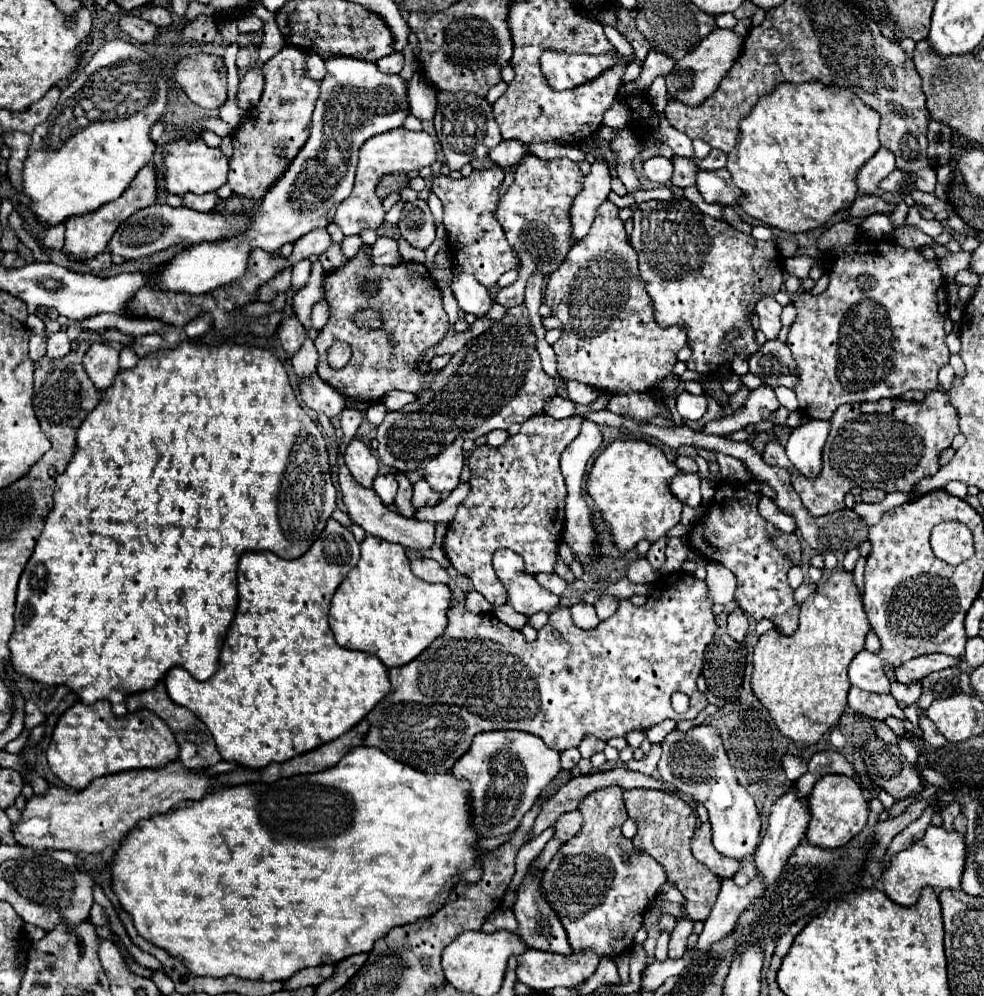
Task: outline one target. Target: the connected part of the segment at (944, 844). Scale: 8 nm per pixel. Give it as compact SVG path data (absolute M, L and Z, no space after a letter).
M931 825L921 839L921 843L915 843L913 847L897 853L891 859L891 867L883 873L883 891L889 895L891 901L911 907L917 903L919 893L923 887L933 889L959 889L961 887L961 875L965 871L965 835L959 831L947 831L945 827Z

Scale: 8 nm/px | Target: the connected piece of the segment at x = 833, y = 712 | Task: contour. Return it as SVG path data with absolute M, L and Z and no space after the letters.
M835 571L801 605L801 623L795 635L785 637L771 629L759 637L753 653L751 689L779 731L799 749L817 743L839 721L851 687L847 667L863 649L867 631L869 621L851 573Z

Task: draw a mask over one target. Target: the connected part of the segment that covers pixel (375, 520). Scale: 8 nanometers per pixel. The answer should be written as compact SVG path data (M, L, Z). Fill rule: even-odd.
M341 441L341 443L339 443L339 453L337 453L337 459L339 459L339 489L341 489L341 497L343 497L345 511L347 511L347 515L351 517L351 521L357 523L357 525L361 525L361 527L367 531L367 535L375 535L375 537L381 537L381 539L391 541L391 543L399 543L399 545L409 547L409 549L421 549L421 551L431 549L434 544L436 524L399 517L397 513L389 511L389 509L381 503L381 499L377 499L377 495L375 495L373 489L363 489L361 485L357 485L355 479L351 479L349 469L347 469L345 461L343 461L345 447L347 447L347 443Z

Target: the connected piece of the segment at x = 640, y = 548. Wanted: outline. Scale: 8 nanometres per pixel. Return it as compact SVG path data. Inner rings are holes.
M649 541L637 543L637 559L627 569L627 577L633 583L653 583L657 579L657 571L649 565L649 561L645 557L647 551L649 551L649 547L651 547Z

